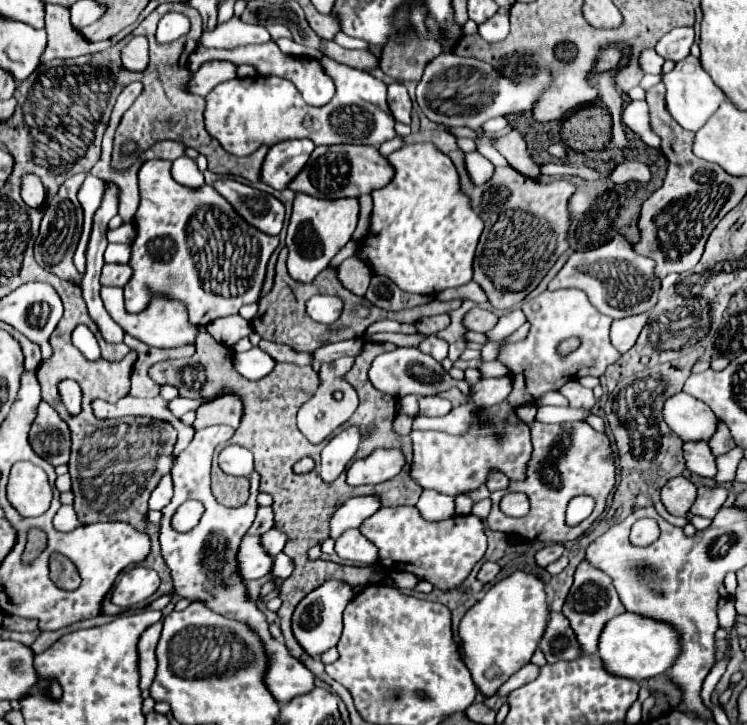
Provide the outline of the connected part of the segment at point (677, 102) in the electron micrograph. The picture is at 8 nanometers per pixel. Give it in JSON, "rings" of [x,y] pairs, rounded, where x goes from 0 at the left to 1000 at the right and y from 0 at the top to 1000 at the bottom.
{"rings":[[[926,74],[910,86],[905,86],[905,94],[897,102],[886,105],[886,113],[892,119],[892,143],[894,154],[905,163],[905,168],[924,182],[934,182],[948,163],[961,152],[961,146],[969,141],[969,127],[948,108],[948,102],[940,97],[937,83]]]}

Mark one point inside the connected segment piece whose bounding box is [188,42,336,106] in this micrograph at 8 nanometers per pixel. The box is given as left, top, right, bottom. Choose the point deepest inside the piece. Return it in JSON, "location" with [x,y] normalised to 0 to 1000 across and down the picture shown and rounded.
{"location":[412,105]}

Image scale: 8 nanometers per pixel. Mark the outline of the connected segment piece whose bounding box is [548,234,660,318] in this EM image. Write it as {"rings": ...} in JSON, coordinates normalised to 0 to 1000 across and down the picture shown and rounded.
{"rings":[[[825,323],[809,339],[795,345],[768,348],[755,370],[736,386],[734,400],[744,397],[776,397],[787,406],[793,422],[817,439],[838,439],[849,433],[870,430],[884,408],[884,383],[876,378],[876,359],[849,348],[846,337]]]}

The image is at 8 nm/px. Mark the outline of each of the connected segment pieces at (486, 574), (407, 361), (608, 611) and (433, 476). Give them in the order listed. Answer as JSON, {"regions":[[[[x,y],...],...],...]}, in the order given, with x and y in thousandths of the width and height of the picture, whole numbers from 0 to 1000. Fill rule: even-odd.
{"regions":[[[[648,775],[645,783],[643,783],[643,789],[640,789],[640,800],[645,806],[656,806],[667,794],[667,789],[669,789],[669,781],[664,775]]],[[[530,480],[525,486],[514,486],[503,491],[493,510],[493,521],[501,530],[501,535],[506,535],[509,541],[535,549],[544,543],[554,543],[560,549],[578,546],[610,532],[610,524],[602,521],[602,516],[592,508],[592,502],[573,488],[565,488],[560,480]]],[[[779,772],[776,781],[771,783],[771,800],[763,811],[763,819],[755,830],[752,844],[763,855],[763,863],[771,872],[776,891],[782,891],[782,902],[798,902],[801,899],[801,880],[803,880],[809,861],[817,852],[838,844],[838,839],[830,830],[822,808],[819,808],[819,797],[814,792],[809,792],[806,786],[798,786],[787,772]]],[[[669,554],[656,563],[645,563],[637,571],[635,588],[616,599],[602,601],[597,596],[549,596],[554,610],[552,659],[565,673],[581,673],[600,684],[627,681],[653,665],[659,648],[672,651],[680,662],[701,662],[704,643],[712,626],[710,590],[704,585],[683,585],[680,574],[691,568],[683,554]]]]}

